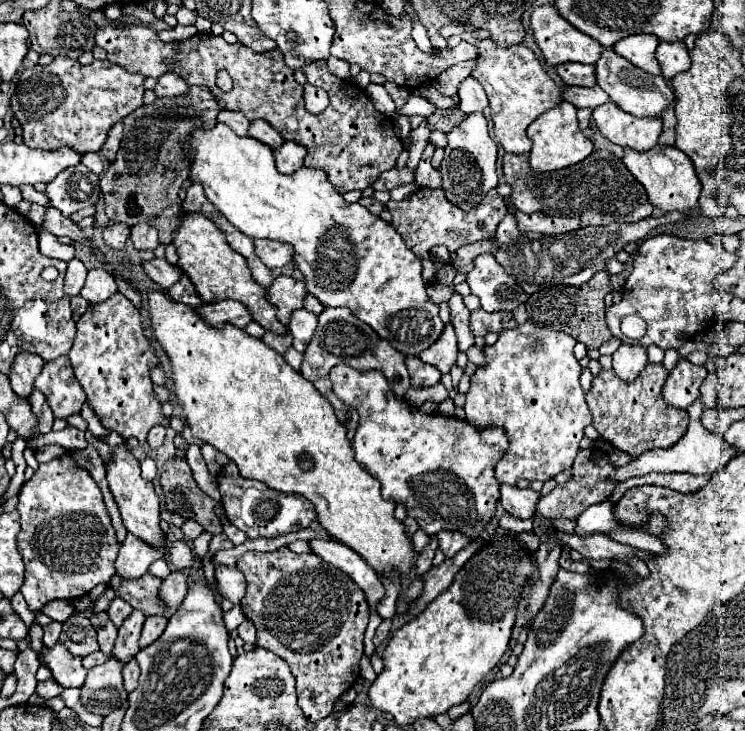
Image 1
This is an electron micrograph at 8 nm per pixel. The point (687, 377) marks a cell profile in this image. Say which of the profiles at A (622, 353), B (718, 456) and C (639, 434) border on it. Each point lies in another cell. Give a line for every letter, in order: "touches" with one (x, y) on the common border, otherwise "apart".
A: apart
B: touches (693, 402)
C: touches (664, 397)

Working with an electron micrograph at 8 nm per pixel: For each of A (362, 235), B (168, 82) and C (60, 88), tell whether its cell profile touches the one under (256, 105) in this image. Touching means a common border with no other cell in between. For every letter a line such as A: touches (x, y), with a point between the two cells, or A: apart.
A: touches (326, 176)
B: touches (176, 74)
C: touches (125, 68)

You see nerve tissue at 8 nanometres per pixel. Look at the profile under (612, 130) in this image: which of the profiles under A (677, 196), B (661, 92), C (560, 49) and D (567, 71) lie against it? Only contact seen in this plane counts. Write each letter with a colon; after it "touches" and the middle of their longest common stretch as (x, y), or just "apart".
A: touches (639, 150)
B: touches (630, 113)
C: apart
D: apart

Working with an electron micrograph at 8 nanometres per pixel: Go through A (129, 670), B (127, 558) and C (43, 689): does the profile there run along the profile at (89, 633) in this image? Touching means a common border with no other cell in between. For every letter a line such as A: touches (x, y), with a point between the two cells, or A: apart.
A: apart
B: apart
C: apart

